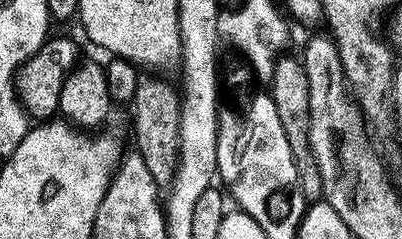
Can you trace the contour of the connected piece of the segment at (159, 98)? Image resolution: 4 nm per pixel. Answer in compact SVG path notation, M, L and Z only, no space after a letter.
M152 74L140 77L132 103L136 150L144 157L147 169L162 190L169 189L175 183L176 171L179 168L181 132L182 98L177 87L175 90L166 80L169 79Z

